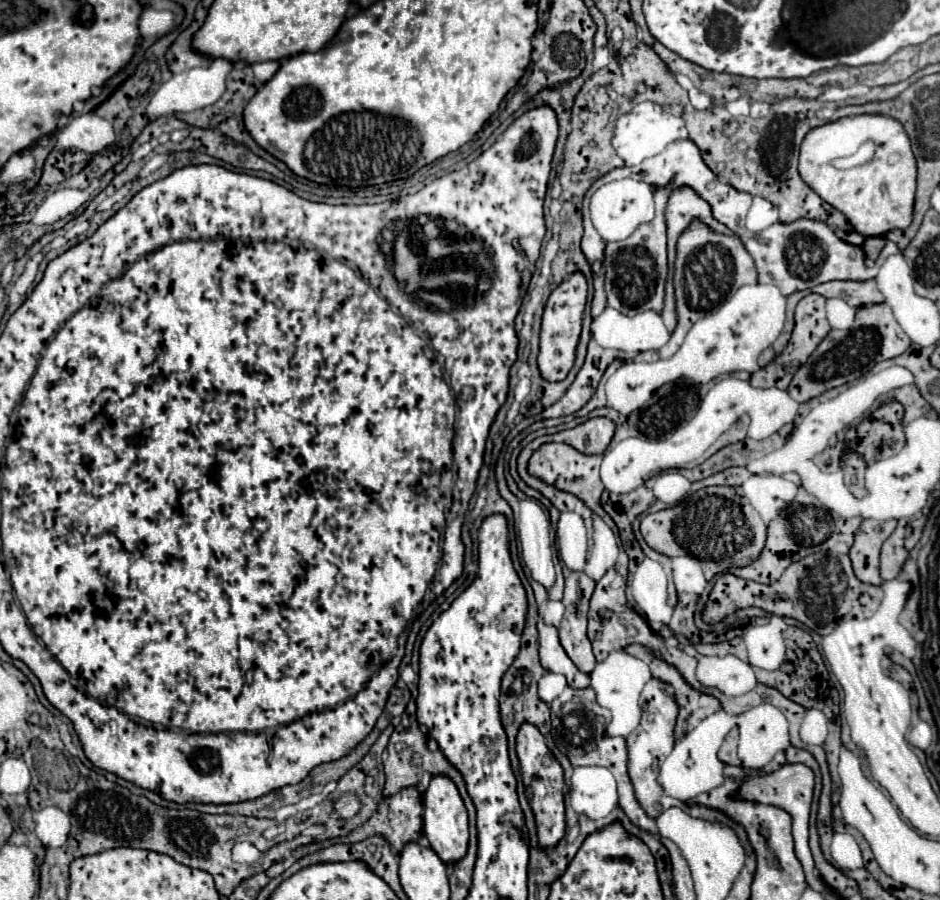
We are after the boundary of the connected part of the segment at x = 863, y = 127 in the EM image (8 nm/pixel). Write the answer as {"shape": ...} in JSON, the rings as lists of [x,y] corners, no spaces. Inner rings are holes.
{"shape":[[[865,113],[813,127],[801,143],[799,173],[823,201],[841,211],[853,229],[865,237],[885,235],[891,229],[905,229],[911,225],[917,163],[903,125],[889,115]],[[865,139],[873,139],[877,145],[871,163],[849,171],[837,171],[831,167],[833,159],[855,153]]]}

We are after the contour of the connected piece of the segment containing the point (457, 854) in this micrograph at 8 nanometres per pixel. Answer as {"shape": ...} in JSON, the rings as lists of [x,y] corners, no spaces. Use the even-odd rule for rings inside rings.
{"shape":[[[433,775],[431,783],[423,795],[423,833],[427,835],[433,851],[445,861],[459,861],[467,853],[469,829],[467,829],[467,809],[463,799],[447,775]]]}

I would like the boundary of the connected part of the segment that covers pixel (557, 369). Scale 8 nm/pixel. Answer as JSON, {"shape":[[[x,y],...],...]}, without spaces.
{"shape":[[[573,273],[567,281],[563,281],[547,299],[543,319],[541,319],[541,335],[539,335],[539,347],[541,347],[541,359],[537,355],[537,367],[541,371],[541,377],[547,381],[561,381],[567,377],[569,369],[575,363],[575,347],[581,333],[581,319],[583,309],[587,303],[587,281],[581,273]]]}

